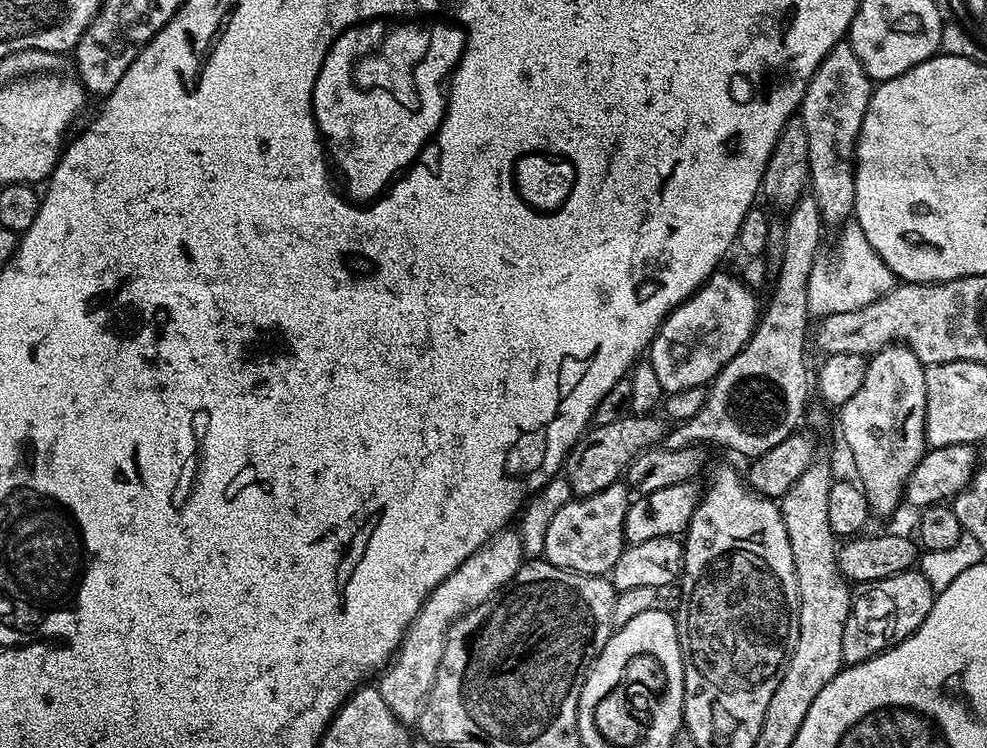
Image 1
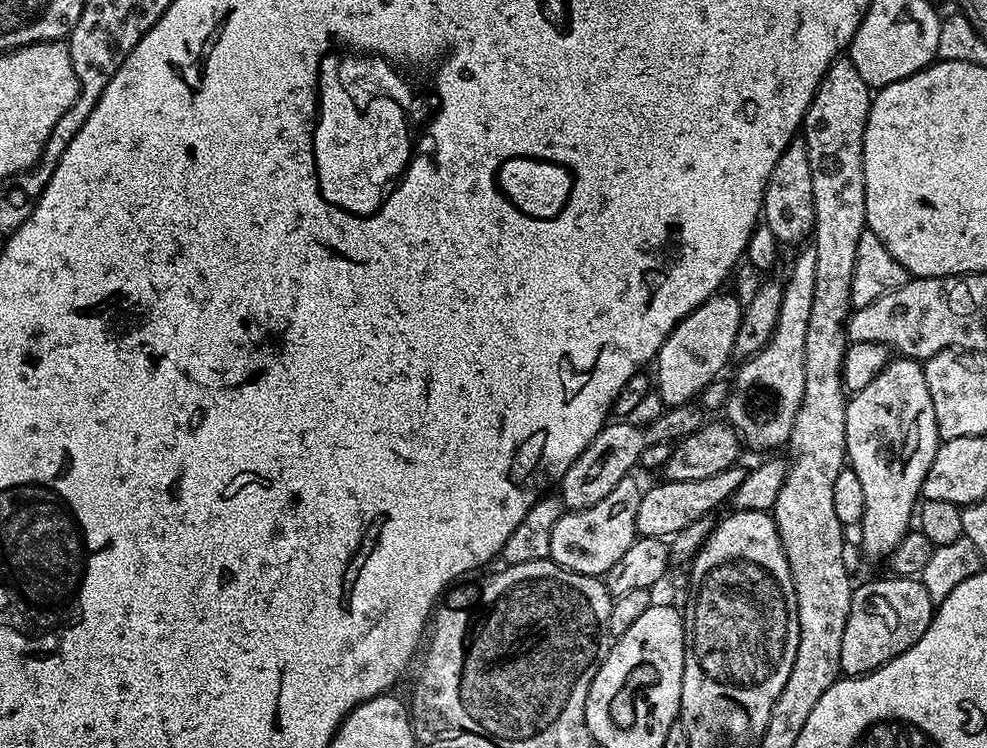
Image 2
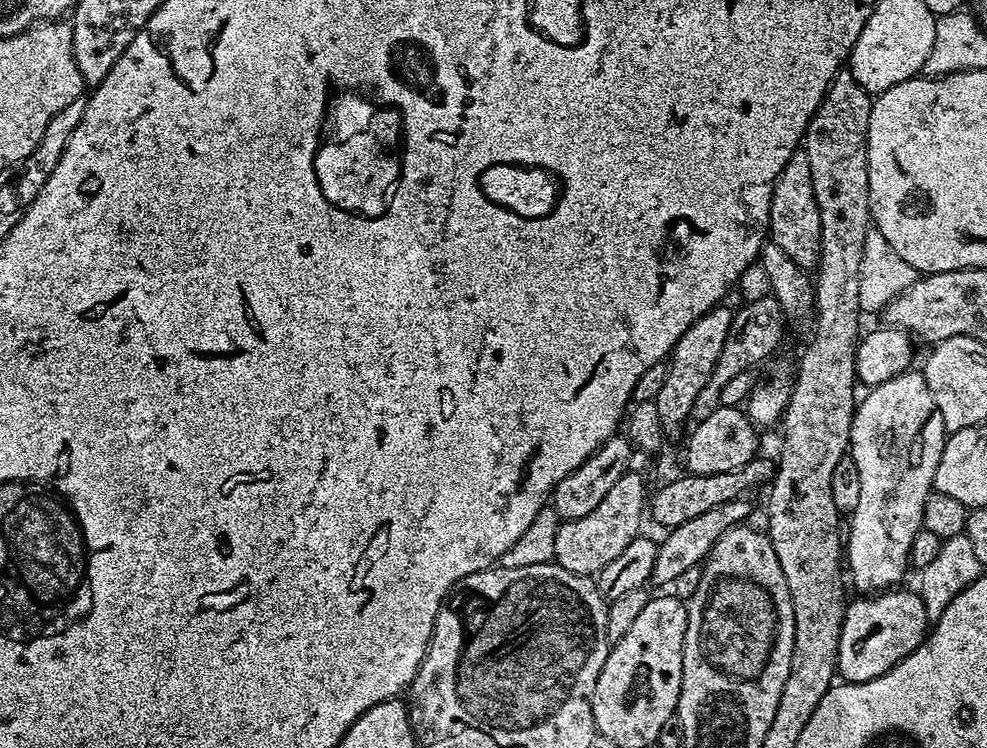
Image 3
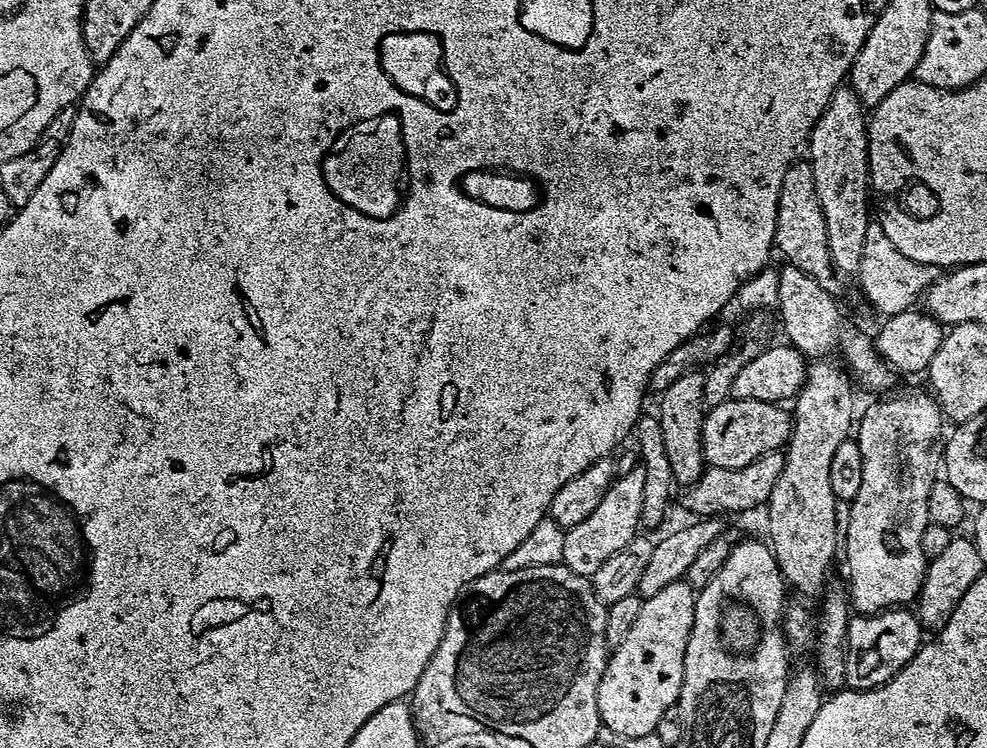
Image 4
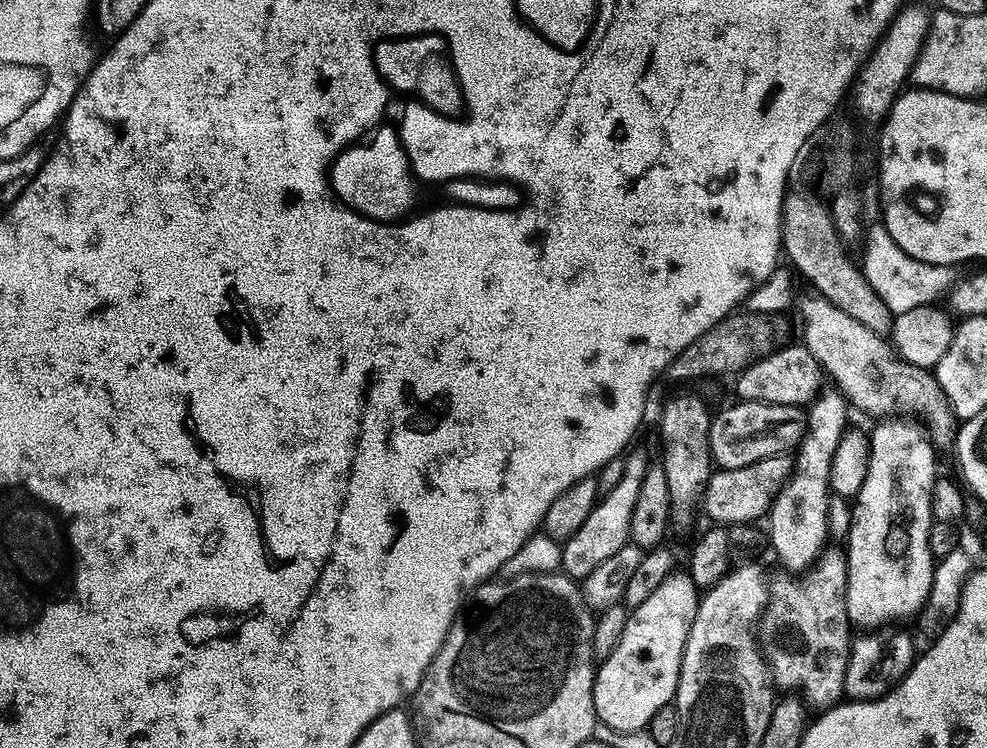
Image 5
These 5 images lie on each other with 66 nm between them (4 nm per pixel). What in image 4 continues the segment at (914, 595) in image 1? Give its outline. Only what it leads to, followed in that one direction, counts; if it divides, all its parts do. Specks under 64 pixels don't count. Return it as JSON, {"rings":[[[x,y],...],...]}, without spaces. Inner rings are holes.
{"rings":[[[904,606],[875,614],[856,614],[848,621],[844,654],[844,682],[849,689],[870,692],[889,684],[922,647],[922,629],[915,611]]]}

